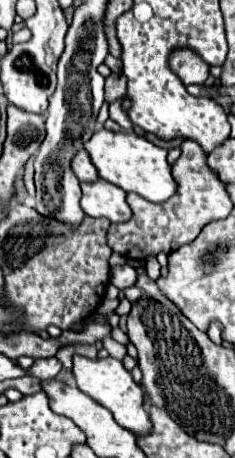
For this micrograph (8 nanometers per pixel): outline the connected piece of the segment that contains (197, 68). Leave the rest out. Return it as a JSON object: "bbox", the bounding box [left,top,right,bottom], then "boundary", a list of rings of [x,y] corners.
{"bbox":[170,49,208,85],"boundary":[[[178,49],[170,57],[170,67],[184,85],[202,85],[208,79],[208,65],[190,49]]]}

